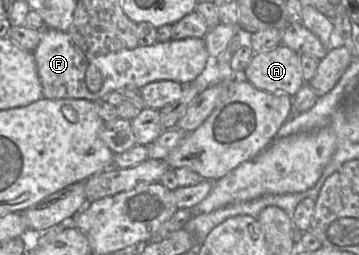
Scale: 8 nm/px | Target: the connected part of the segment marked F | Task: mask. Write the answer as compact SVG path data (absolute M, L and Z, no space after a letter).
M50 28L42 29L40 43L33 55L42 84L43 98L90 101L102 99L112 91L122 92L127 86L141 89L160 80L190 84L203 72L210 57L202 38L185 38L156 42L151 46L139 45L89 59L73 42L68 32Z

